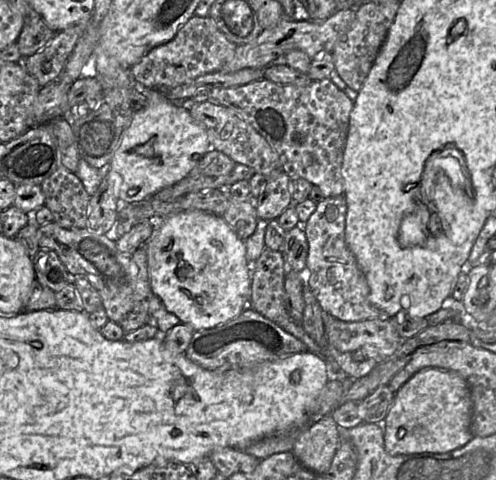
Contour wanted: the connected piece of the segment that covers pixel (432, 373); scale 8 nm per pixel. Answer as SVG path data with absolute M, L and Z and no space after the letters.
M426 368L395 393L383 422L385 450L392 456L448 453L472 439L471 422L472 399L466 380L455 371Z

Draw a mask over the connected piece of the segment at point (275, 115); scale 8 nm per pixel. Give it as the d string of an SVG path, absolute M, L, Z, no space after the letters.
M263 78L238 87L213 88L208 100L231 108L252 125L278 153L281 168L290 179L308 180L321 190L325 199L344 194L341 169L354 102L331 80L323 79L313 81L308 86L294 86L274 83Z

